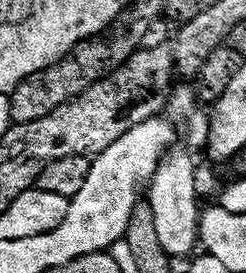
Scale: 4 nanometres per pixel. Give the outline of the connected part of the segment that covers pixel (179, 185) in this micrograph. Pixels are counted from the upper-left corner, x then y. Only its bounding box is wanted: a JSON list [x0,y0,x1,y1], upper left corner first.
[148,155,199,257]

